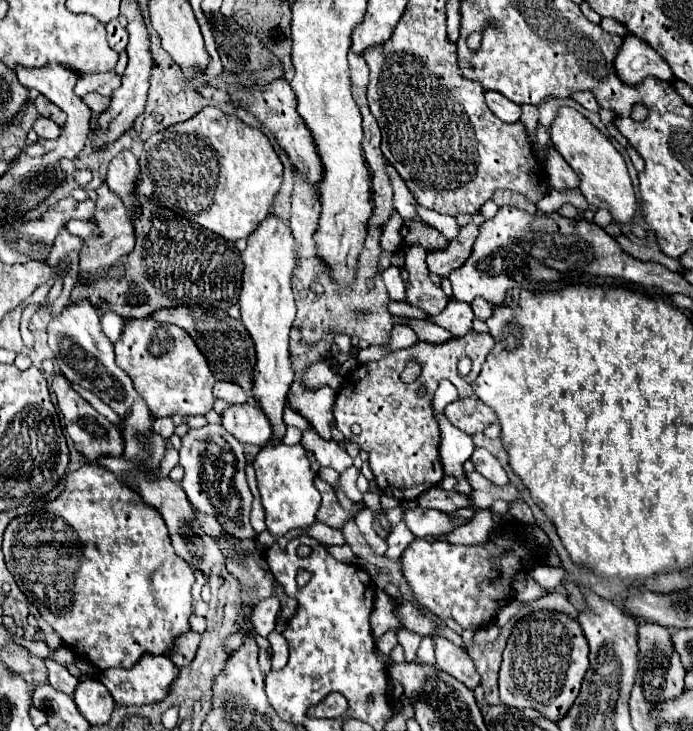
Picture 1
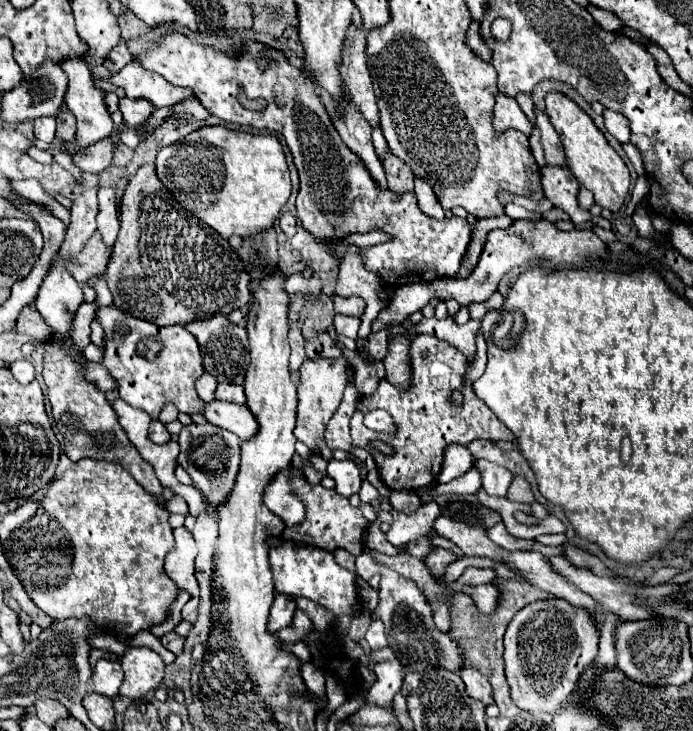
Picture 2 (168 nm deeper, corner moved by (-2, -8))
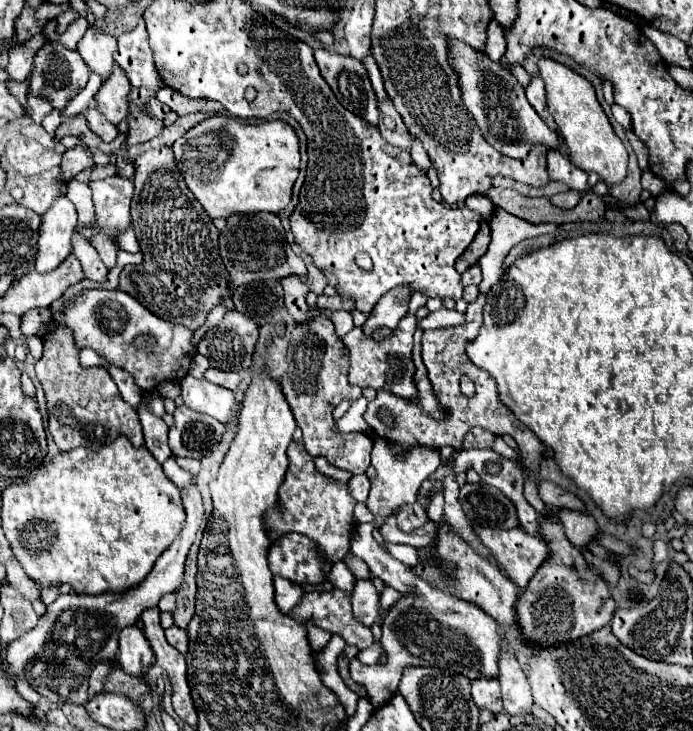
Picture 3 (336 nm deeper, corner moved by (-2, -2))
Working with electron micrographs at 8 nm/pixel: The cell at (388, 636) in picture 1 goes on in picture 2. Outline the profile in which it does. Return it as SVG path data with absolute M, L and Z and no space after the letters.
M372 620L370 628L366 632L366 642L370 644L372 650L382 650L388 646L386 634L384 634L384 624L380 620Z

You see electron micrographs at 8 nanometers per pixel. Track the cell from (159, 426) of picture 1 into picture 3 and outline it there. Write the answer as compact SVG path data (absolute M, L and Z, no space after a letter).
M138 406L140 422L144 426L144 440L146 448L152 452L152 456L162 464L172 452L168 446L168 426L162 418L154 416L146 406Z

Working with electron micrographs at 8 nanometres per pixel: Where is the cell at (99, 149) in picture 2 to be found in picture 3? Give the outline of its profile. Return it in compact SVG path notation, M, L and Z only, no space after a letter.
M76 146L76 148L72 148L72 150L66 150L66 152L62 154L62 164L60 164L60 168L62 168L60 196L66 196L66 184L68 184L80 170L90 168L90 166L94 166L94 162L92 162L92 152L90 152L88 148Z

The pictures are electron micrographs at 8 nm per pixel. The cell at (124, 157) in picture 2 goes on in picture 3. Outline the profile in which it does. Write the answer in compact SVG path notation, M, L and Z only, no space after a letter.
M90 106L84 116L86 116L88 126L90 126L104 142L112 142L112 140L118 136L118 128L112 126L112 122L108 122L94 106Z

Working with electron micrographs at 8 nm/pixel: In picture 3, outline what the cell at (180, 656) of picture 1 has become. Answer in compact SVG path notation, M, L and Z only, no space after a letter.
M172 626L172 628L166 630L166 640L172 646L176 646L178 652L186 654L186 650L188 650L188 632L186 630L180 630L178 626Z

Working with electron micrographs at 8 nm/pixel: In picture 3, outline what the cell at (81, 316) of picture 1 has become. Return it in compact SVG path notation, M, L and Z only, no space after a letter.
M56 198L54 204L44 212L40 238L38 238L38 254L36 254L36 270L50 272L58 268L64 258L72 252L72 232L78 224L76 206L66 198Z

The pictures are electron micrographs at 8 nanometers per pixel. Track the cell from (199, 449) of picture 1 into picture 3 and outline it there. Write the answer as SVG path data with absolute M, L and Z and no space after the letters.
M188 406L174 410L174 424L170 426L170 448L174 456L202 458L224 434L224 424L218 420L194 412Z

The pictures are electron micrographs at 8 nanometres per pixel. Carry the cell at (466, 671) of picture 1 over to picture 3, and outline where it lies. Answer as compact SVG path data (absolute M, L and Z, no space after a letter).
M478 678L472 682L472 698L480 710L490 710L492 714L502 712L502 694L496 678Z

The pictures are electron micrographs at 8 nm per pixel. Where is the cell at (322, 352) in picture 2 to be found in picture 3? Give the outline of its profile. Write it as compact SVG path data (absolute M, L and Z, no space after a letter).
M288 276L288 278L282 278L280 282L286 292L288 312L292 314L292 318L296 322L306 322L308 320L308 304L306 304L308 286L298 276Z

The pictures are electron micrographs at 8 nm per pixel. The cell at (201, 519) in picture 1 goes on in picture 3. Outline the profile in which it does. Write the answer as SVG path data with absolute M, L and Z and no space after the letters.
M60 328L44 342L44 356L36 362L36 376L46 394L48 430L60 450L66 452L78 446L96 448L96 444L108 444L120 434L126 434L134 446L144 444L136 408L124 402L106 370L86 370L80 366L78 350L74 346L72 334L68 334L66 328Z

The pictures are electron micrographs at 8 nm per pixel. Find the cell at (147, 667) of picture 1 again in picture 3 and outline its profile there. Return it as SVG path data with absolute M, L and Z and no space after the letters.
M136 624L126 626L120 632L118 660L120 660L122 670L132 676L144 676L150 670L154 662L154 654L152 654L150 644L144 638L144 632Z

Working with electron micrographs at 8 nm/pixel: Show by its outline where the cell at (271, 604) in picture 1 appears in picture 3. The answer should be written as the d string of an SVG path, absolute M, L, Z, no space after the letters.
M274 576L274 588L276 588L276 604L284 614L288 614L302 600L304 594L300 584L280 576Z

